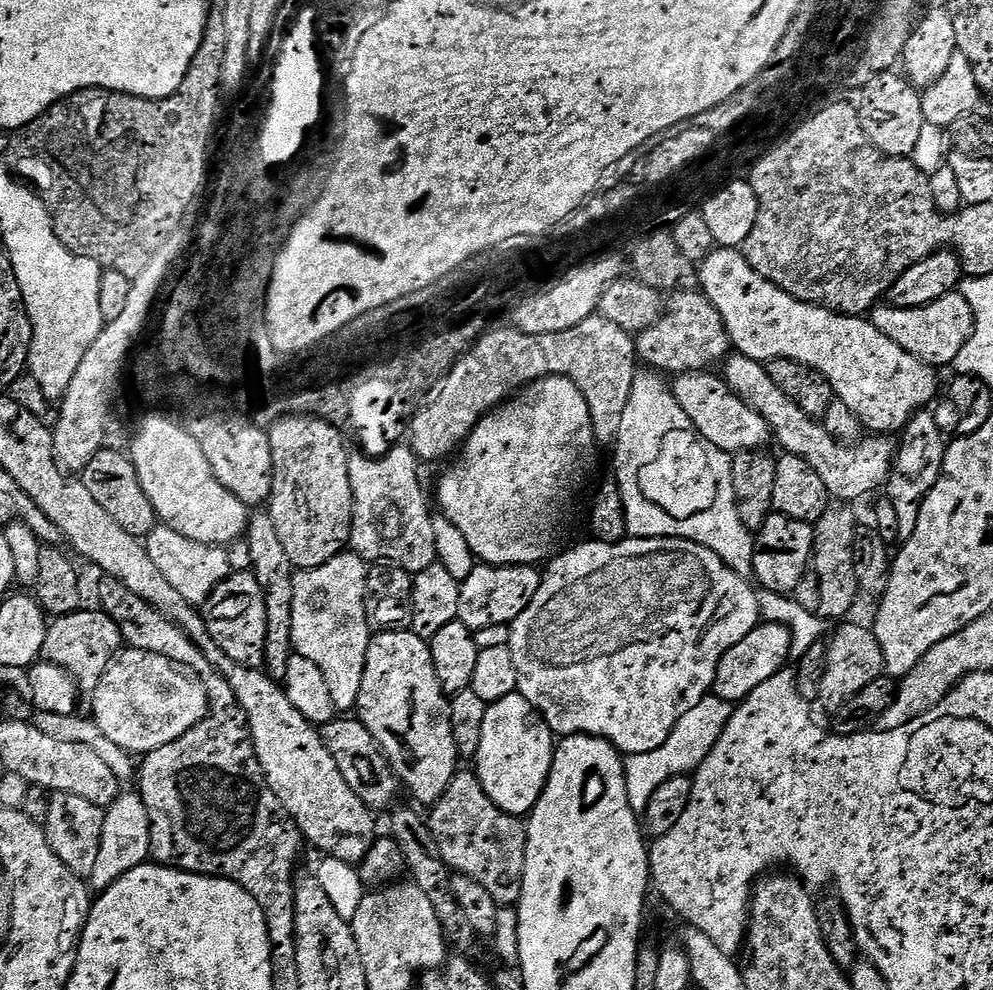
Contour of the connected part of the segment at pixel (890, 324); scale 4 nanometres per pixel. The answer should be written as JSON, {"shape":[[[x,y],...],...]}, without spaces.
{"shape":[[[959,294],[944,295],[916,309],[894,308],[889,304],[882,304],[871,311],[870,322],[902,351],[929,366],[951,365],[971,336],[974,323],[972,308],[966,298]]]}

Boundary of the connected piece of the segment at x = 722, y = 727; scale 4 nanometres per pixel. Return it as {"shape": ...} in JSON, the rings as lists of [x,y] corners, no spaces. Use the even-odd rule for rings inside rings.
{"shape":[[[705,698],[693,703],[680,715],[662,746],[646,754],[628,756],[624,765],[624,781],[628,784],[628,800],[632,807],[636,810],[647,808],[649,798],[654,794],[654,790],[658,790],[658,786],[662,786],[662,782],[699,768],[726,730],[733,711],[732,702],[717,698]]]}

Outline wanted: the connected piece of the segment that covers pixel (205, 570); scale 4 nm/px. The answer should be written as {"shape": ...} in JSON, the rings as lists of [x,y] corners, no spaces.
{"shape":[[[167,526],[153,528],[146,537],[146,547],[150,562],[162,570],[162,578],[166,578],[166,582],[170,582],[170,586],[174,586],[174,590],[178,590],[178,594],[193,606],[203,605],[216,585],[225,580],[234,568],[223,547],[194,542]]]}

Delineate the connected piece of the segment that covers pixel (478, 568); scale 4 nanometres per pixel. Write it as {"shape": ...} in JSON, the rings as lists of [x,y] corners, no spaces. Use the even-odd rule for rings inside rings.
{"shape":[[[477,563],[469,577],[461,583],[458,619],[473,630],[511,625],[518,618],[518,614],[526,610],[538,590],[542,576],[536,571],[532,566]]]}

